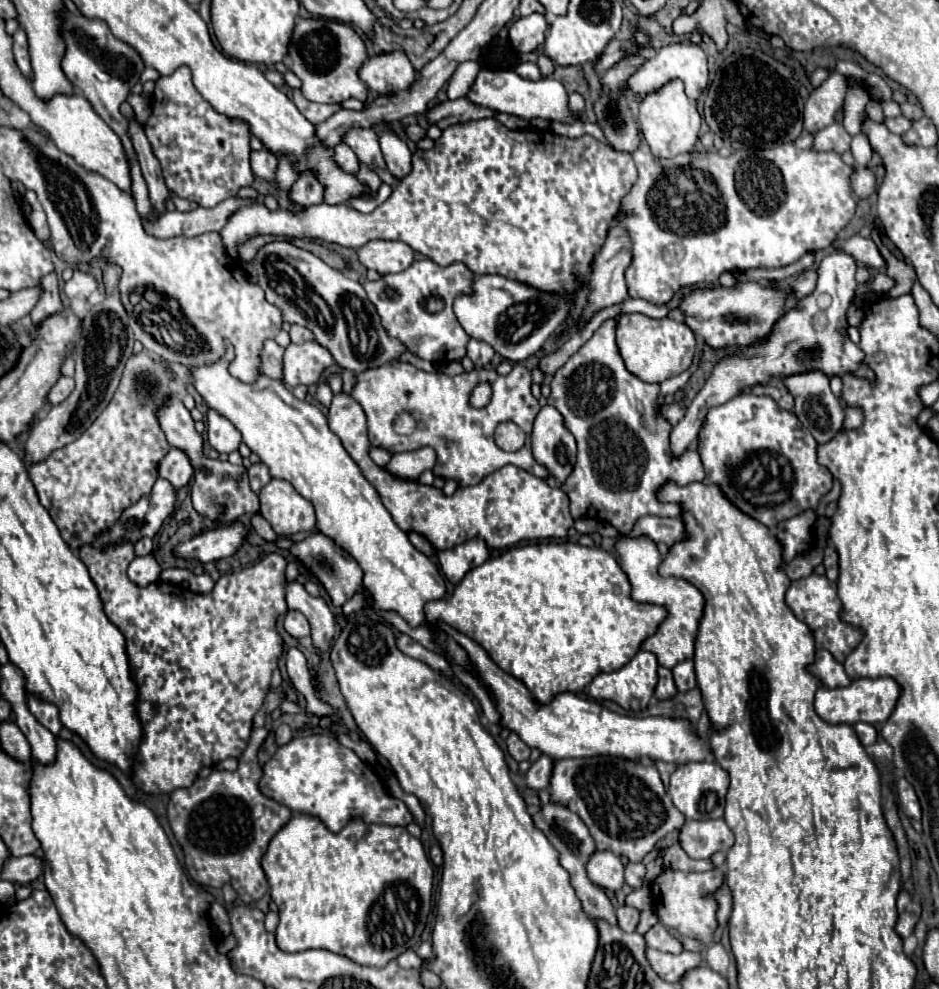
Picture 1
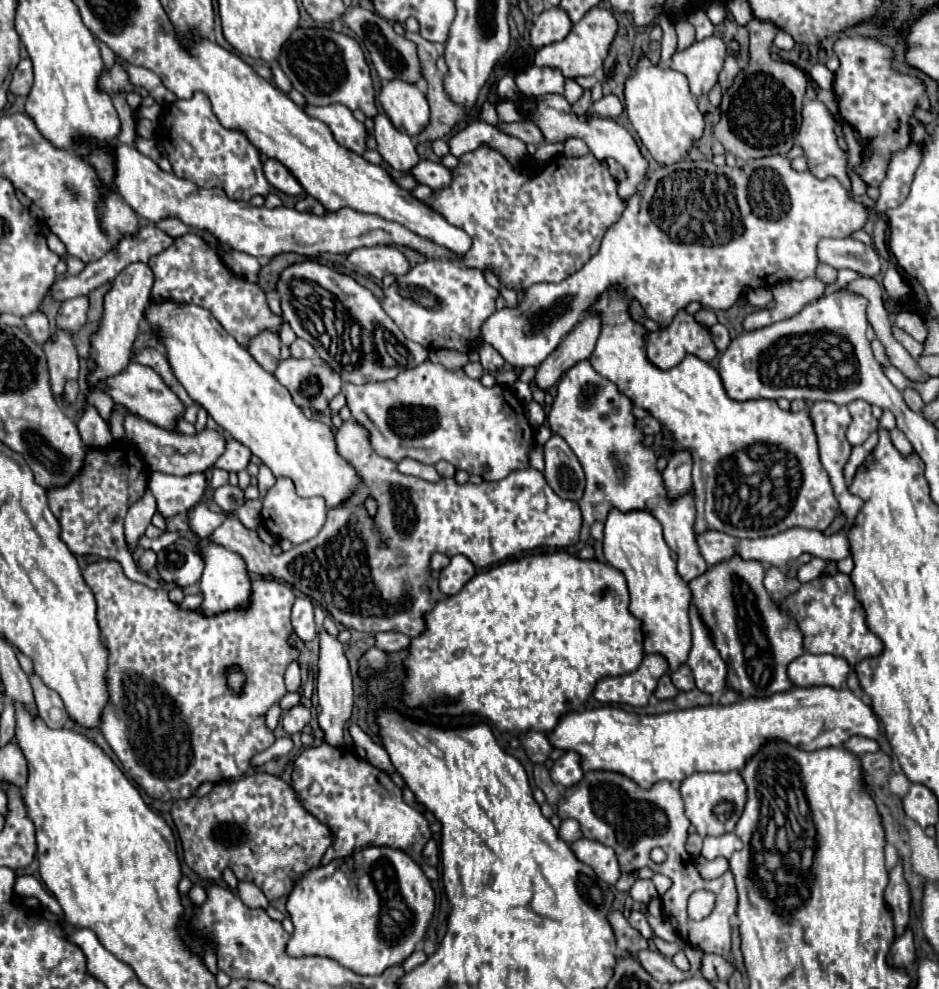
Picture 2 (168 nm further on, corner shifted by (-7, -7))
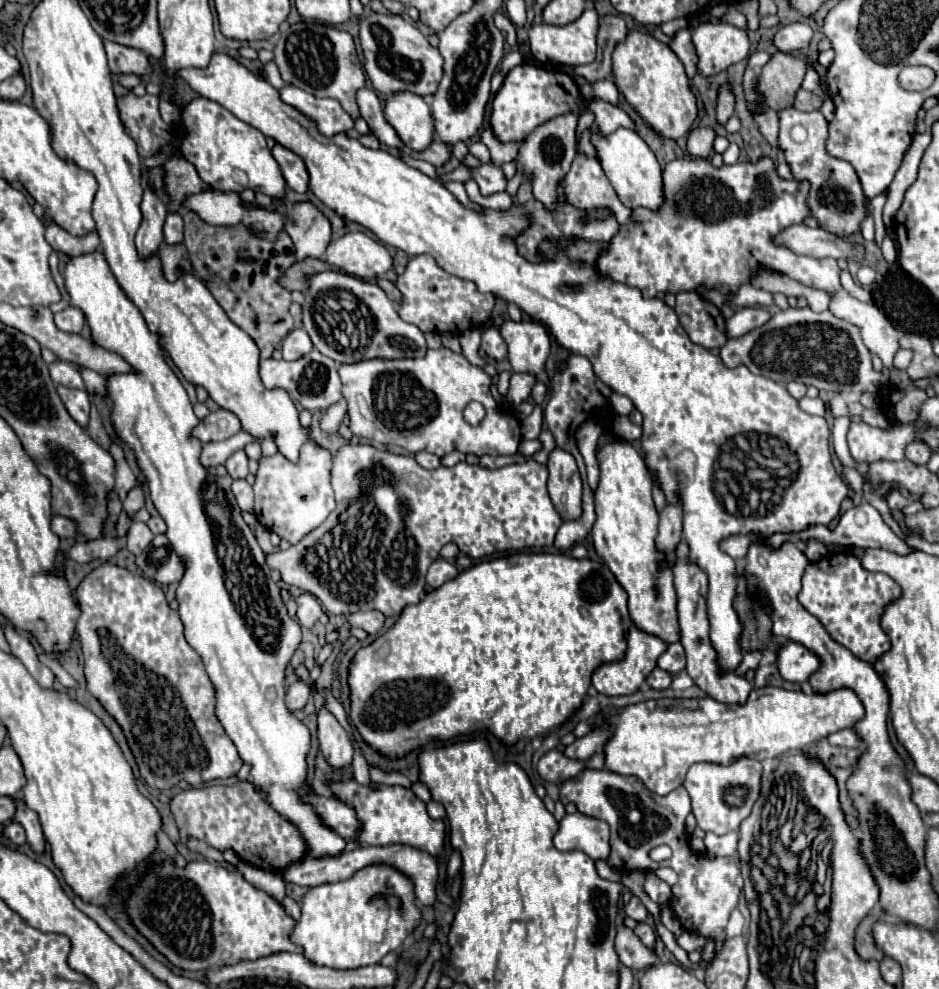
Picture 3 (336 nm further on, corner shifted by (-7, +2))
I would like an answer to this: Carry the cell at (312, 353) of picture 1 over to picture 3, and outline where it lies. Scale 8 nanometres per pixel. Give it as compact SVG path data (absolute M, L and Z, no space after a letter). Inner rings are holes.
M312 349L308 355L304 355L296 361L264 359L264 361L260 361L260 377L268 389L274 389L274 387L288 389L292 393L294 401L310 411L328 409L330 405L334 405L342 397L342 393L340 393L342 381L338 377L338 365L330 357L324 357L316 349Z

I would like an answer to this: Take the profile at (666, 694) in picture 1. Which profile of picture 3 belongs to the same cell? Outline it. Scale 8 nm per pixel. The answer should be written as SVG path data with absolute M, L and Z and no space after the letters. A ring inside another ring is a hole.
M656 667L648 677L646 677L646 683L652 687L652 689L668 689L670 683L672 683L672 677L668 671Z

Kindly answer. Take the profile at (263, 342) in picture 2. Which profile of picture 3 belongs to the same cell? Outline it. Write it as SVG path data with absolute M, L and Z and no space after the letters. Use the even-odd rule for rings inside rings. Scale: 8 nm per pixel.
M182 209L180 213L186 223L184 243L190 251L196 275L206 281L210 293L216 297L226 315L256 341L262 359L268 359L274 347L292 331L294 323L288 313L292 295L276 281L282 269L296 261L292 239L288 233L280 233L278 241L270 243L260 237L252 237L246 229L208 225L192 211Z

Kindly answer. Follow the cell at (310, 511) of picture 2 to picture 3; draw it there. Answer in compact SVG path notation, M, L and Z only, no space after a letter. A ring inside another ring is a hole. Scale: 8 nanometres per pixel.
M316 443L304 445L304 449L300 451L300 467L292 465L280 453L266 459L262 457L254 483L254 495L256 495L254 513L258 521L264 527L276 531L282 539L286 539L292 545L300 541L306 533L316 529L320 523L324 523L326 517L336 507L328 477L330 467L332 467L332 455L324 447L318 447Z

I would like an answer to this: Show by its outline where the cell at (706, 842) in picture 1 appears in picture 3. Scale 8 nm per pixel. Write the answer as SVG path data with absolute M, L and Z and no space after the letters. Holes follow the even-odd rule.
M734 831L724 833L724 835L706 833L704 837L706 851L712 857L732 857L736 853L736 843L738 843L738 835Z

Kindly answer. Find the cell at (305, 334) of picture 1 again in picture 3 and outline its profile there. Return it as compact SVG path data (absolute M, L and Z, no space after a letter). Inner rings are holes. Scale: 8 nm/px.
M304 329L290 331L282 343L282 355L286 361L300 359L304 353L310 353L310 351L312 351L312 341L308 333L304 333Z

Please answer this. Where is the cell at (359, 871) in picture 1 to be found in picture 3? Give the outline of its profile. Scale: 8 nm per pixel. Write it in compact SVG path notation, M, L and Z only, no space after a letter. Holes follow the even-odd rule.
M388 863L366 865L346 881L310 887L300 907L302 917L290 935L292 943L302 945L310 961L334 969L380 963L388 951L398 949L408 933L420 925L412 879ZM390 897L398 897L400 907L392 907Z

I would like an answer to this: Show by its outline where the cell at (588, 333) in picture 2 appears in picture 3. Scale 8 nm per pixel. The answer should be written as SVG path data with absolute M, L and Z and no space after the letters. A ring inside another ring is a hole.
M514 373L510 379L510 391L508 391L508 403L518 407L522 401L528 399L532 387L536 383L534 373Z

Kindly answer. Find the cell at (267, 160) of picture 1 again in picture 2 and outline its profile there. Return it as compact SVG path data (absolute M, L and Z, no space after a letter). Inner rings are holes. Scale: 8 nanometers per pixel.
M270 158L270 160L264 164L264 174L266 174L268 182L270 182L276 190L280 190L280 192L286 192L286 194L290 194L290 196L298 196L298 194L304 192L304 188L302 188L300 182L292 176L292 172L290 172L284 164L280 164L278 160L272 160L272 158Z

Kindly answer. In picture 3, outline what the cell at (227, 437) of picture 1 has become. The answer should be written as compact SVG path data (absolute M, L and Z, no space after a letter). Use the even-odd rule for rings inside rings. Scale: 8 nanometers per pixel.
M236 451L234 455L228 457L226 461L226 469L230 473L232 479L238 479L238 477L246 477L248 475L248 457L244 451Z

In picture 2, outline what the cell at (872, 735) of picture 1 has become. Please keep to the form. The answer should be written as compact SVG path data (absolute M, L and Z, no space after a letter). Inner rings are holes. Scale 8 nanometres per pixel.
M852 736L852 738L848 738L842 746L844 746L848 752L856 754L856 756L862 756L862 754L868 754L868 752L878 752L878 744L876 744L874 740L862 738L862 736Z

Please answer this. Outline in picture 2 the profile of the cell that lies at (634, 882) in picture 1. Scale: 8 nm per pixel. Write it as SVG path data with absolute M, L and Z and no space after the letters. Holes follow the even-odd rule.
M636 880L636 884L630 888L630 896L640 904L648 904L652 898L658 898L658 892L652 880Z

